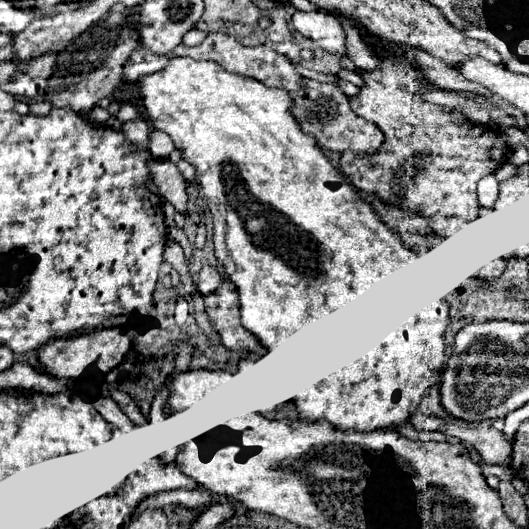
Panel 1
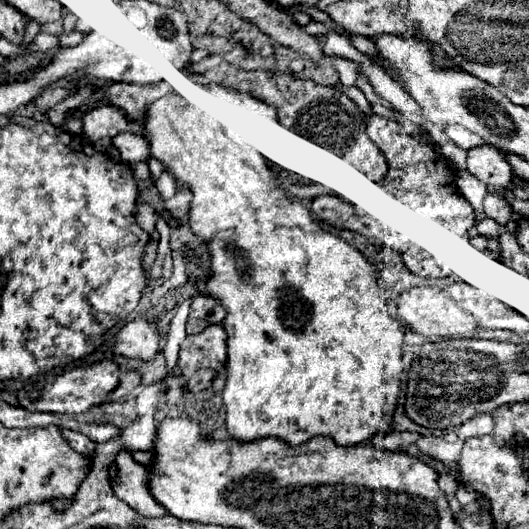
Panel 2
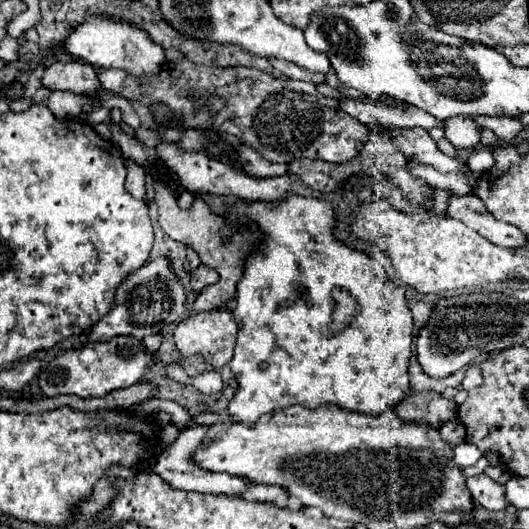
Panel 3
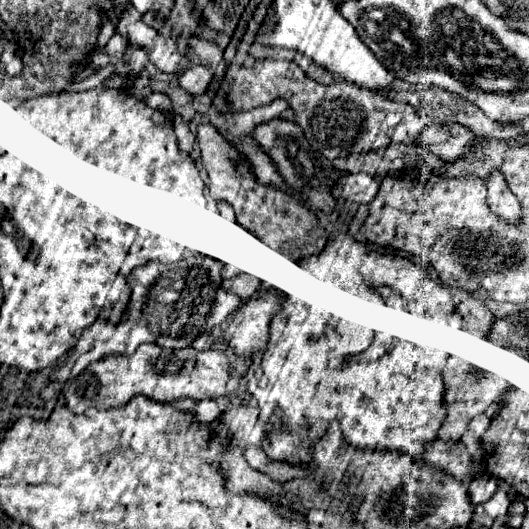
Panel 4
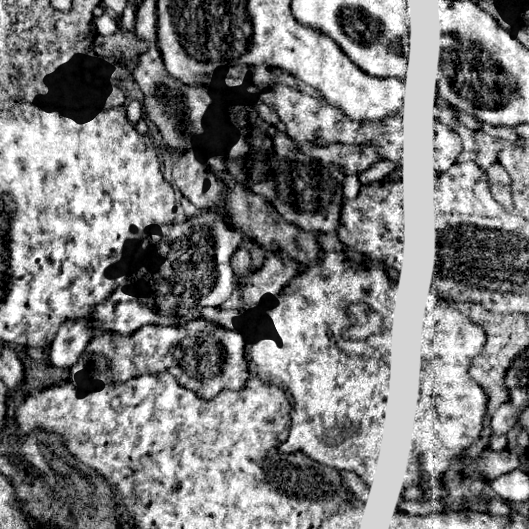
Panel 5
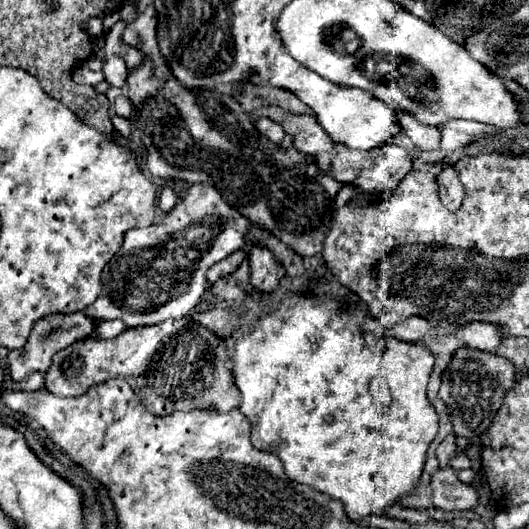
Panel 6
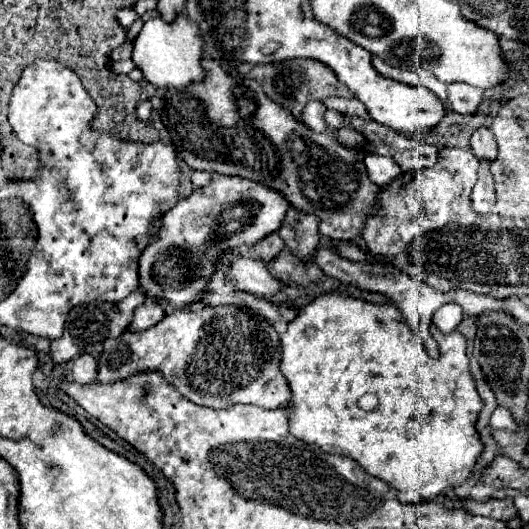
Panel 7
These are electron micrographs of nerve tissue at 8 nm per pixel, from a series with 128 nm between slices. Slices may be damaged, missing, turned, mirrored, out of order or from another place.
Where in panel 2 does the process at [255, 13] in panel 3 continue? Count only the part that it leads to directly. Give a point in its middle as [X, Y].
[348, 74]

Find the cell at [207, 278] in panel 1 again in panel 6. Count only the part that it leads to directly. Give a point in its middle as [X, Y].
[222, 269]

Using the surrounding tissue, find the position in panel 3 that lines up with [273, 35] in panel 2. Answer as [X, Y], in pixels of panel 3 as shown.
[229, 31]

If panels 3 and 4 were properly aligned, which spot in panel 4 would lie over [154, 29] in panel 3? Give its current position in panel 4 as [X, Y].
[216, 8]

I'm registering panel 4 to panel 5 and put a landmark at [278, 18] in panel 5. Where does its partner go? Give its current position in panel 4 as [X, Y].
[298, 7]

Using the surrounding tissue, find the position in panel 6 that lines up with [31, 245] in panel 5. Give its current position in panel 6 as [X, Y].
[0, 248]

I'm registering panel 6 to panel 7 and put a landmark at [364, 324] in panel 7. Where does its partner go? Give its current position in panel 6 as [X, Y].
[326, 341]

